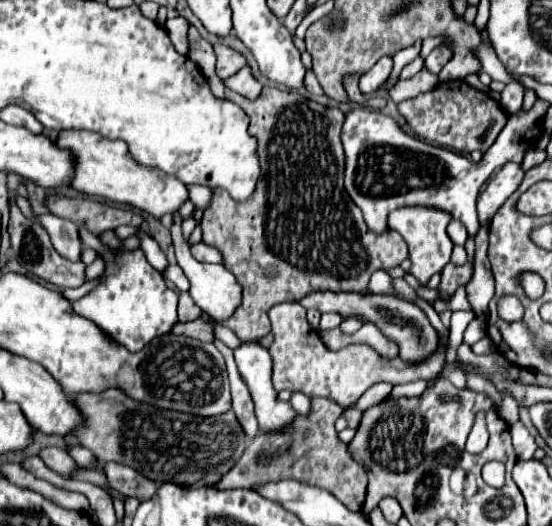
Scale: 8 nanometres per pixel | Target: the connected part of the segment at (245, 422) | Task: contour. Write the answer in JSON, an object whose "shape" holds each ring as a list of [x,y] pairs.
{"shape":[[[214,340],[214,346],[222,352],[224,360],[226,360],[226,368],[228,368],[228,374],[230,374],[230,386],[232,386],[232,410],[244,430],[244,434],[248,438],[254,438],[258,434],[258,422],[256,422],[256,416],[254,416],[254,404],[252,404],[252,398],[250,398],[250,392],[248,392],[248,386],[242,382],[242,376],[238,374],[238,368],[236,368],[236,362],[234,362],[234,356],[232,356],[232,350],[220,342],[220,340]]]}

